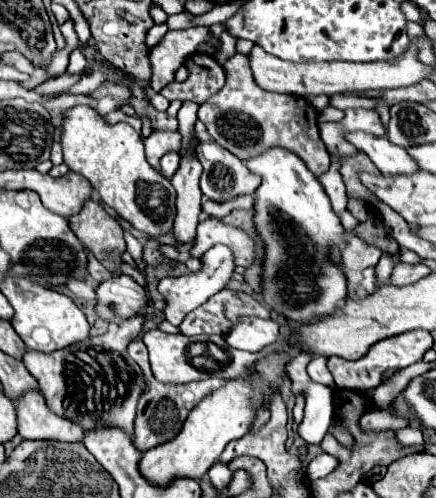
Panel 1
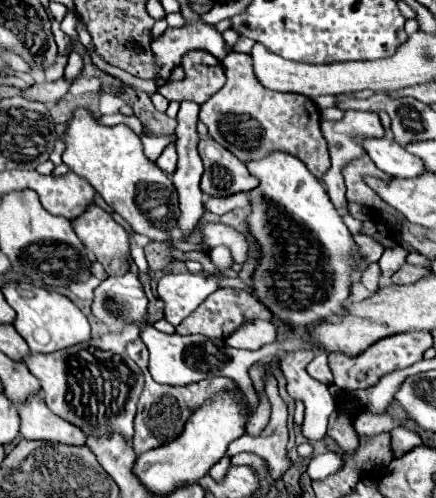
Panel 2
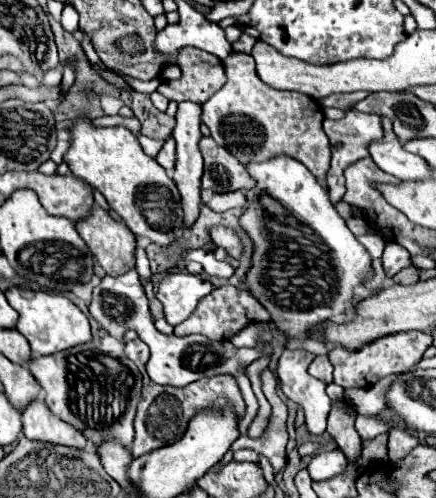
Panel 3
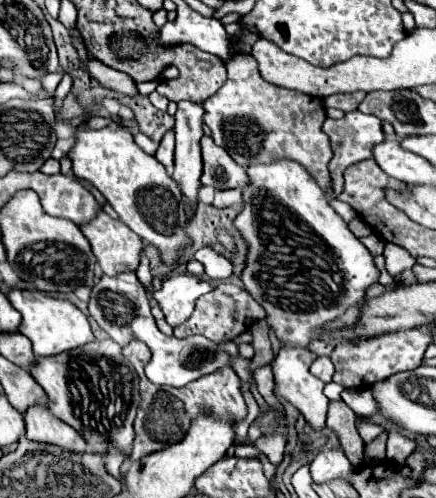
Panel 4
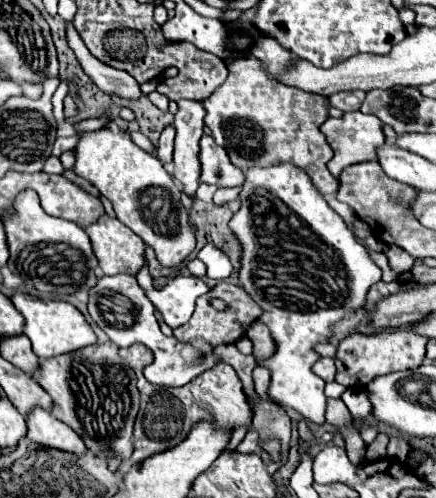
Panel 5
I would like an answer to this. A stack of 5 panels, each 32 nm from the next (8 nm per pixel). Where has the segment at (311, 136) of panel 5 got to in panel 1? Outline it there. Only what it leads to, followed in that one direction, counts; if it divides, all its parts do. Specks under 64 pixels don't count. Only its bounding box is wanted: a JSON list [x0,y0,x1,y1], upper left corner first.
[198,54,330,176]

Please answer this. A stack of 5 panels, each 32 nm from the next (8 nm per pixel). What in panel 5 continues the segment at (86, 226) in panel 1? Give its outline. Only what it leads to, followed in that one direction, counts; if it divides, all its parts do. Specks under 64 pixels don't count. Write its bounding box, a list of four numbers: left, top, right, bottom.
[86,216,146,276]

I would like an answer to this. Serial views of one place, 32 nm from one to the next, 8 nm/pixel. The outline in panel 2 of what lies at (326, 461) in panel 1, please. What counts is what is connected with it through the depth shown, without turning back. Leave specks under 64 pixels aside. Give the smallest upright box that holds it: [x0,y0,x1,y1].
[308,452,344,480]

